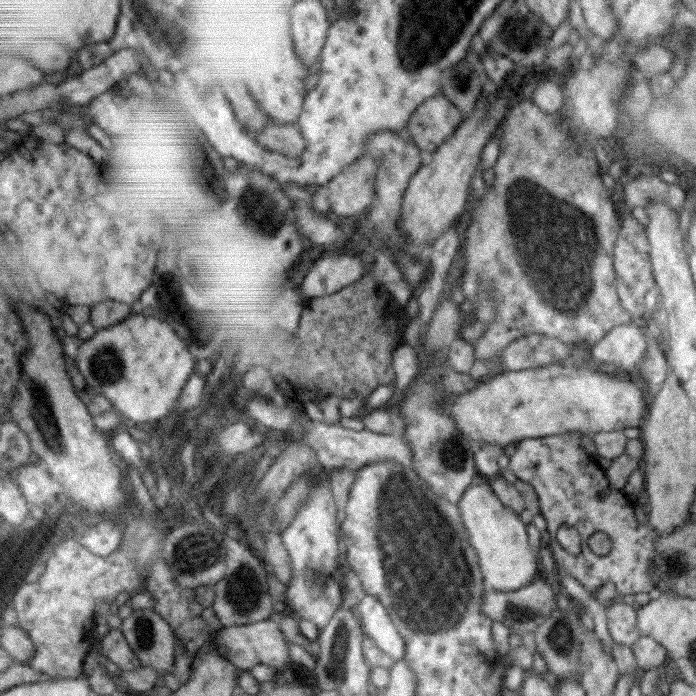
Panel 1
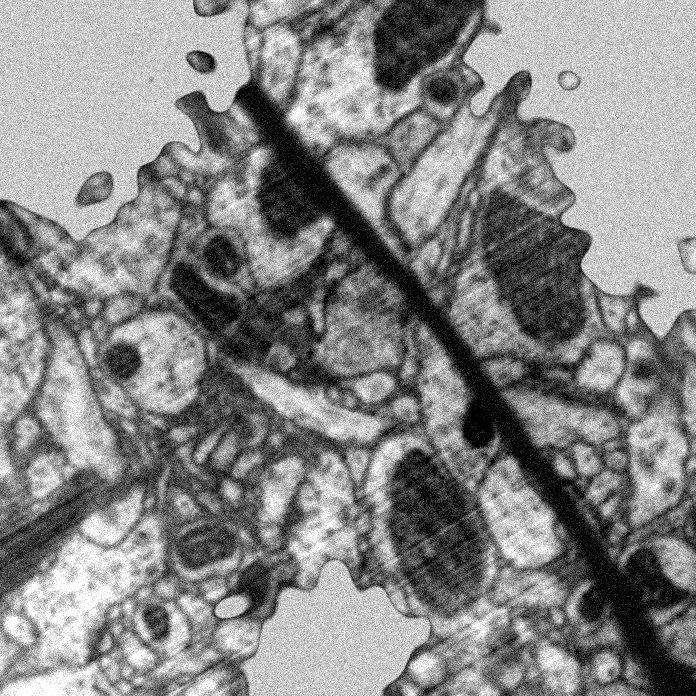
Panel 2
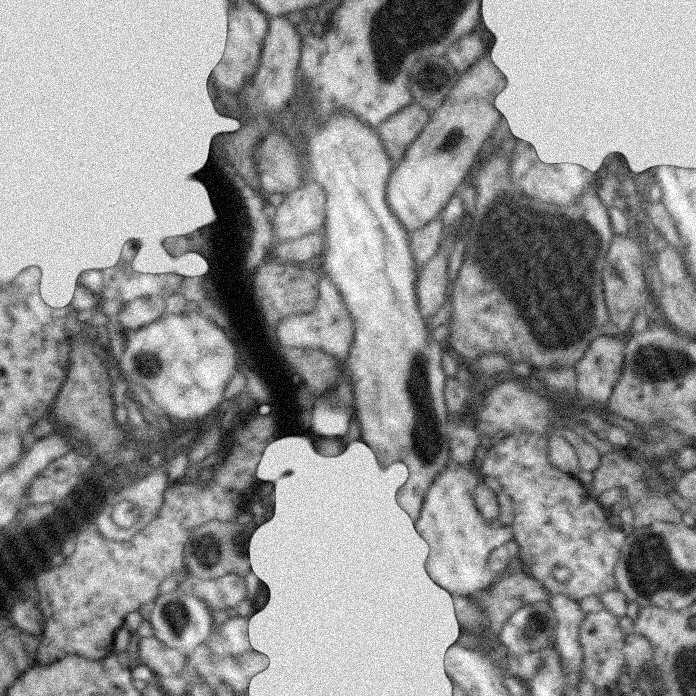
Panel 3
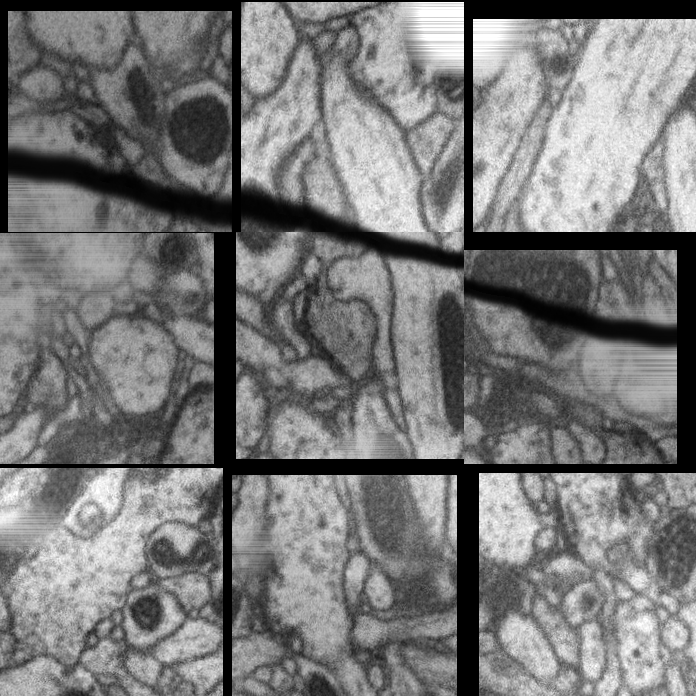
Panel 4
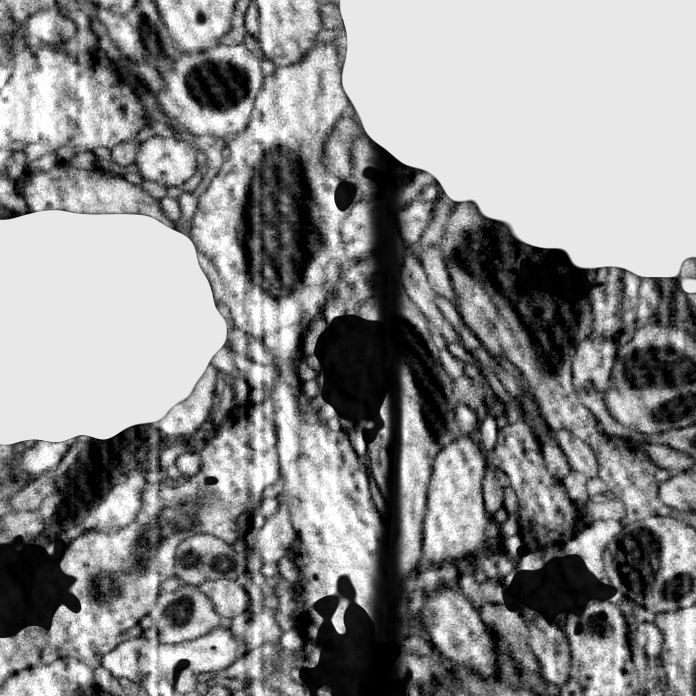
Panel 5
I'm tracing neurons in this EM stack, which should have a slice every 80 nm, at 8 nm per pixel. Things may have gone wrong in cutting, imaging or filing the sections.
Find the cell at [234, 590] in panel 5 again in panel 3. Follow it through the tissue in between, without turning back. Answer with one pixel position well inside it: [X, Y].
[223, 593]

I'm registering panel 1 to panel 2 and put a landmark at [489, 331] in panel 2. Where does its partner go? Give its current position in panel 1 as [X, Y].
[511, 315]

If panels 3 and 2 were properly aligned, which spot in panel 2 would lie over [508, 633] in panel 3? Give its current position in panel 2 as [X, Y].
[571, 602]

